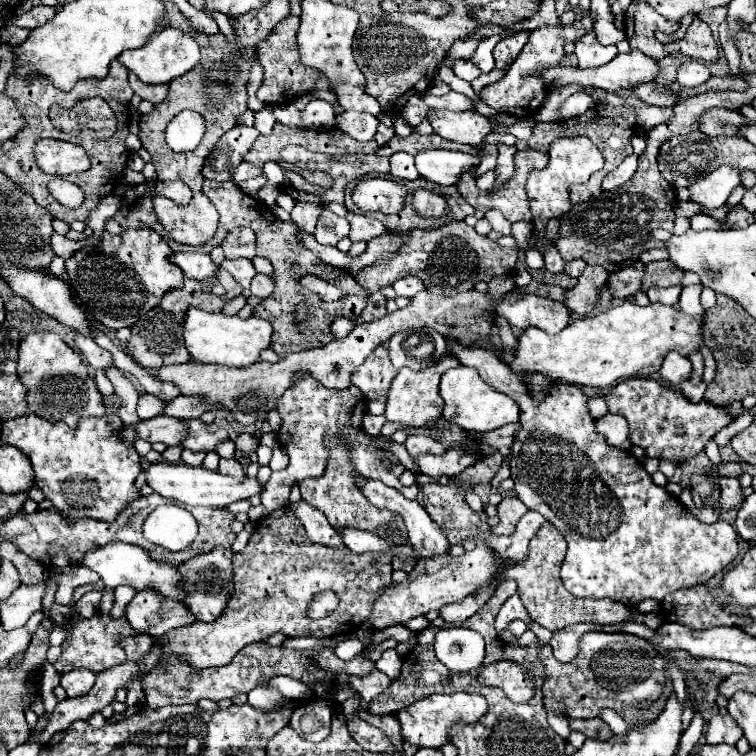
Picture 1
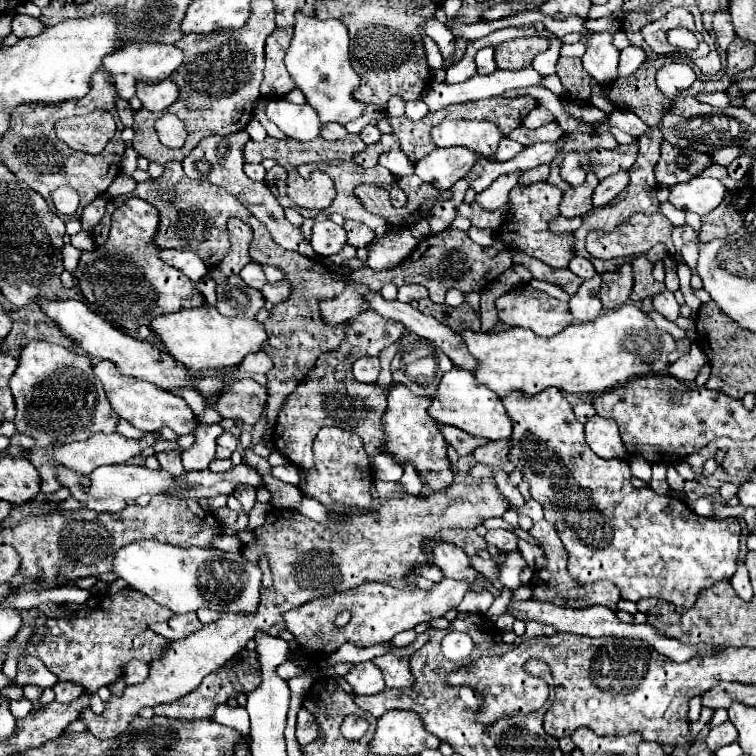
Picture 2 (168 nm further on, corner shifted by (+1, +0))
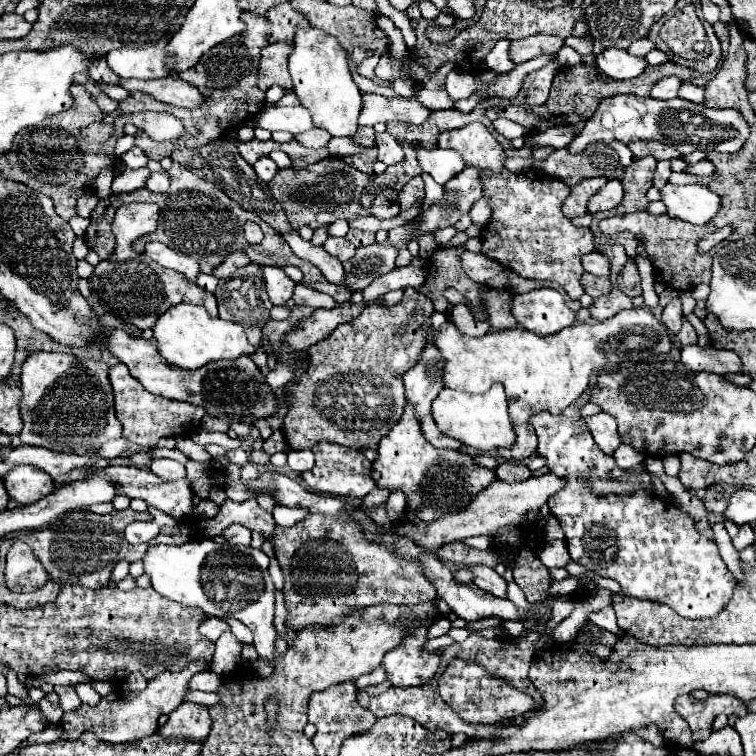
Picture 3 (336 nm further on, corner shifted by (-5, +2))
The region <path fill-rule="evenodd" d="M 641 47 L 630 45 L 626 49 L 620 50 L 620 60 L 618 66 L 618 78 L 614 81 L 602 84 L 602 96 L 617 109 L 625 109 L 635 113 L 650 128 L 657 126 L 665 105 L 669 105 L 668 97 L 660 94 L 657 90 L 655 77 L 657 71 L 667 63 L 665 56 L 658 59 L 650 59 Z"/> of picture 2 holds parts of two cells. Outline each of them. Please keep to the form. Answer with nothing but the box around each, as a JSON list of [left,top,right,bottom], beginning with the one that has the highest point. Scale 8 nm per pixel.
[[618,45,648,78],[602,56,669,128]]

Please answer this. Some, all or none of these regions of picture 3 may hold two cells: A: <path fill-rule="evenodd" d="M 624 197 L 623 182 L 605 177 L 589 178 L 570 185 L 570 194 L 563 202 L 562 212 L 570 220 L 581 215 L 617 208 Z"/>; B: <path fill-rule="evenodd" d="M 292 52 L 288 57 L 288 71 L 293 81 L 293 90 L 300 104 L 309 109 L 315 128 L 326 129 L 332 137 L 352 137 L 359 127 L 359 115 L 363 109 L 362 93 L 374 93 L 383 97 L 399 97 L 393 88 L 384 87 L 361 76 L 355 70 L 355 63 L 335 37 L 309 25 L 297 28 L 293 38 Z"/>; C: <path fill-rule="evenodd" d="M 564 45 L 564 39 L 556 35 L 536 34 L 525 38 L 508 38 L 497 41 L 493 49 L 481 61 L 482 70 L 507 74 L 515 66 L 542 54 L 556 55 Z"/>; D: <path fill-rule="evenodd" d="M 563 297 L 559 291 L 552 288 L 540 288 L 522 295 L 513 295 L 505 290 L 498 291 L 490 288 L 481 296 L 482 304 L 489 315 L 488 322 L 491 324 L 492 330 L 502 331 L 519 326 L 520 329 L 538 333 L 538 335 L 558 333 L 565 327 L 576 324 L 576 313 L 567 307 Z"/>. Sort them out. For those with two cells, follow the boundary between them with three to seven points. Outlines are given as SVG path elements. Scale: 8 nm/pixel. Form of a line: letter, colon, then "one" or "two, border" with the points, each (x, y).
A: two, border (608, 180), (587, 202), (586, 209), (588, 211)
B: two, border (348, 54), (346, 62), (351, 72), (350, 75), (362, 92)
C: two, border (510, 40), (507, 54), (515, 65)
D: two, border (513, 295), (509, 303), (510, 313), (518, 325)

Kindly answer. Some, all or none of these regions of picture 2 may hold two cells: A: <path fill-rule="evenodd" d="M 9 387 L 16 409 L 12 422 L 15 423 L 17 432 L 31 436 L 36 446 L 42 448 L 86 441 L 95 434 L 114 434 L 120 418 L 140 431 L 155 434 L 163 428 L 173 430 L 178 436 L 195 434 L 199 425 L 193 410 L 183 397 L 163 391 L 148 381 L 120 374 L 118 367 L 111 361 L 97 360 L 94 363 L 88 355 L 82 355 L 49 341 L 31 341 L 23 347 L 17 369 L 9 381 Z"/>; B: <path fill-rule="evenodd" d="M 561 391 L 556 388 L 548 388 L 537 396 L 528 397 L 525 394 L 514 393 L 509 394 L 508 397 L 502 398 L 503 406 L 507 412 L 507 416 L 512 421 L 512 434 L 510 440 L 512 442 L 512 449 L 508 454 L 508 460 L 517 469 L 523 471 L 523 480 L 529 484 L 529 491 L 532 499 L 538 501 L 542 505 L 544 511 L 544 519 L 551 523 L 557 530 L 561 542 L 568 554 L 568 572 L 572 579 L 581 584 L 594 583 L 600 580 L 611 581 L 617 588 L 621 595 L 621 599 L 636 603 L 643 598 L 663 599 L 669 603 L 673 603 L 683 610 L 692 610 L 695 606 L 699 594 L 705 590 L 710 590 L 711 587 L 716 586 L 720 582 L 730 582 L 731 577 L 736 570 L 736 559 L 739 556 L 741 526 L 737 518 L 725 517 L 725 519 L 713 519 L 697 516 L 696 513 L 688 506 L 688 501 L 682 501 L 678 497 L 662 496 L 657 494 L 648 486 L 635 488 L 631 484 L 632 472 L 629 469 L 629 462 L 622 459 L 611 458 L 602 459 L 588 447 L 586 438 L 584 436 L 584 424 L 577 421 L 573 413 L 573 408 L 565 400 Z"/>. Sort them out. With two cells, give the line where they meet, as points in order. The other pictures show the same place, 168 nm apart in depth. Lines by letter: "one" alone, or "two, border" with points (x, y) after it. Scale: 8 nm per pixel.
A: two, border (94, 363), (93, 372), (102, 385), (110, 407), (119, 418)
B: one

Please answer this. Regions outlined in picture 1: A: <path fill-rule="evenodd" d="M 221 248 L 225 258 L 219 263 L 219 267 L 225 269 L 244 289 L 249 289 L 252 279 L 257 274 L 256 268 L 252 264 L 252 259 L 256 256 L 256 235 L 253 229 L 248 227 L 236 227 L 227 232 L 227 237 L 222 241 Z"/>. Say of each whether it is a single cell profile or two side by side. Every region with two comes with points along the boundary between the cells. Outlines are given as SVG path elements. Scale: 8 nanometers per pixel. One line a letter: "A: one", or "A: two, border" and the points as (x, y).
A: two, border (224, 258), (245, 257), (251, 259)

